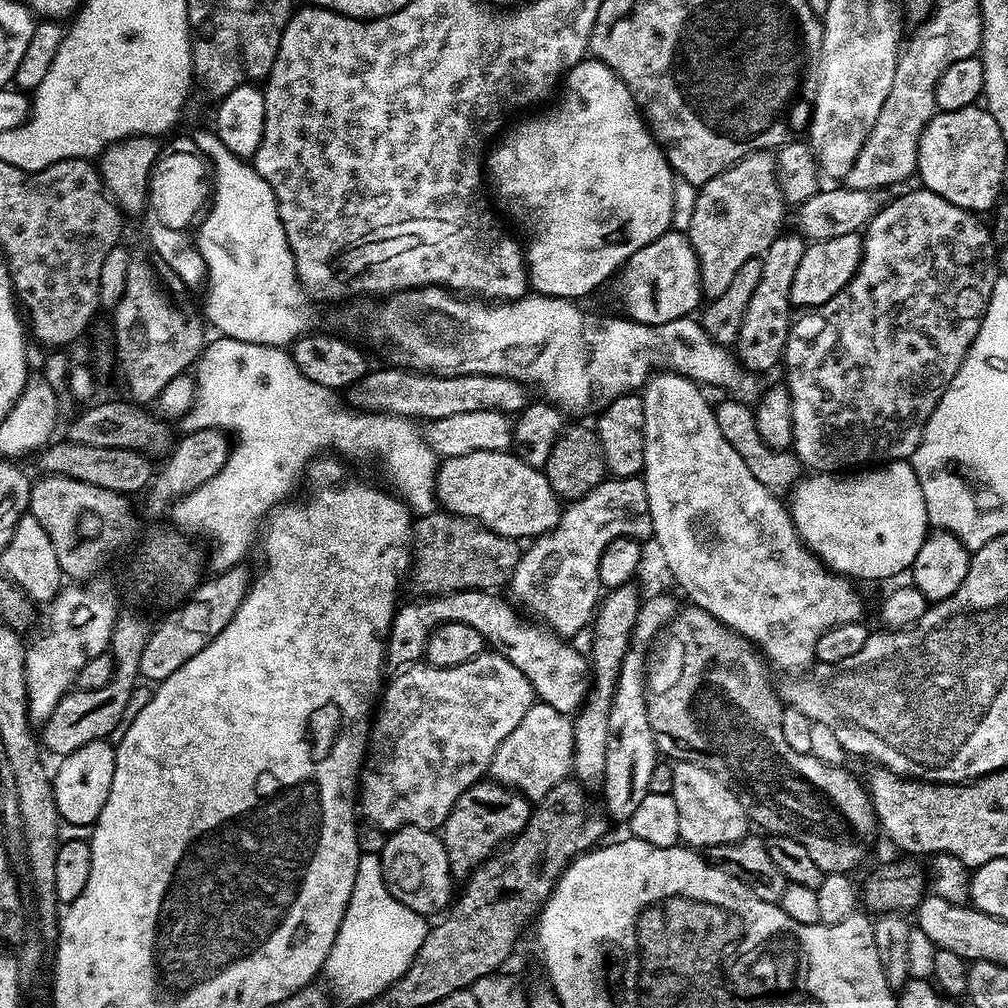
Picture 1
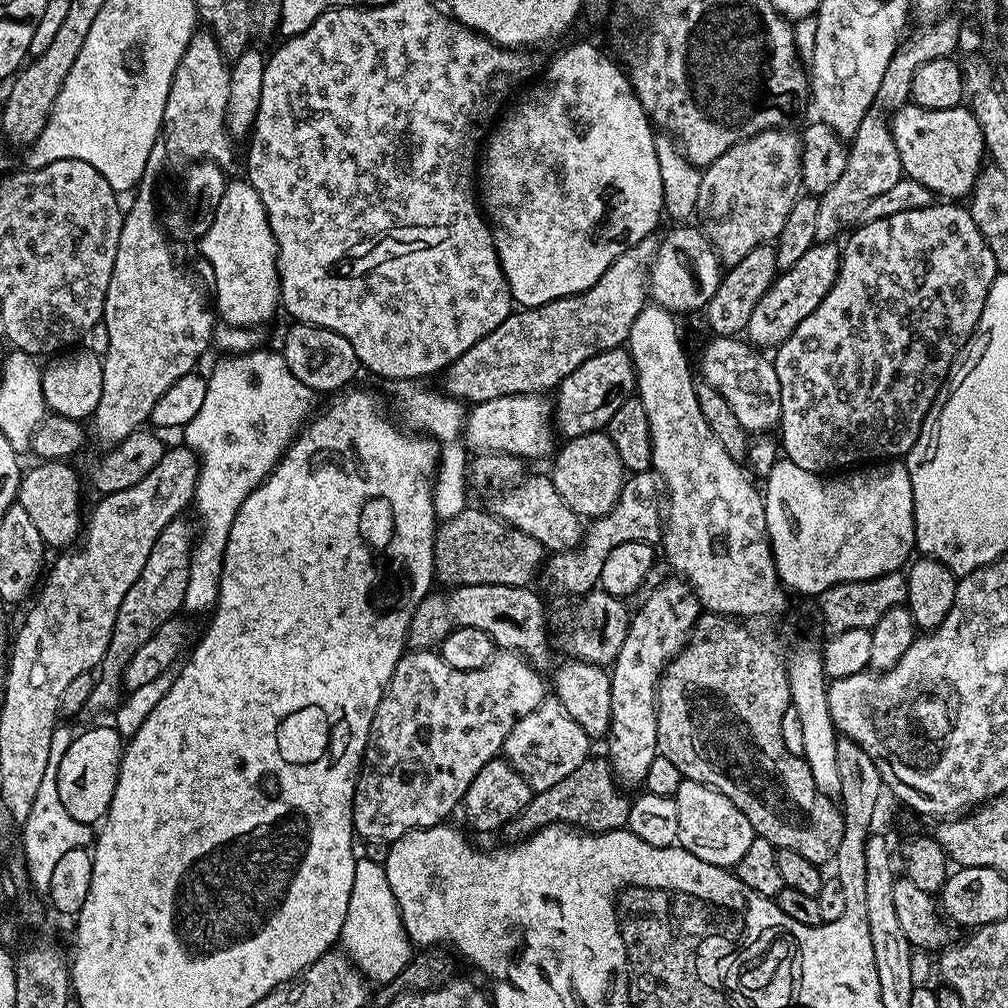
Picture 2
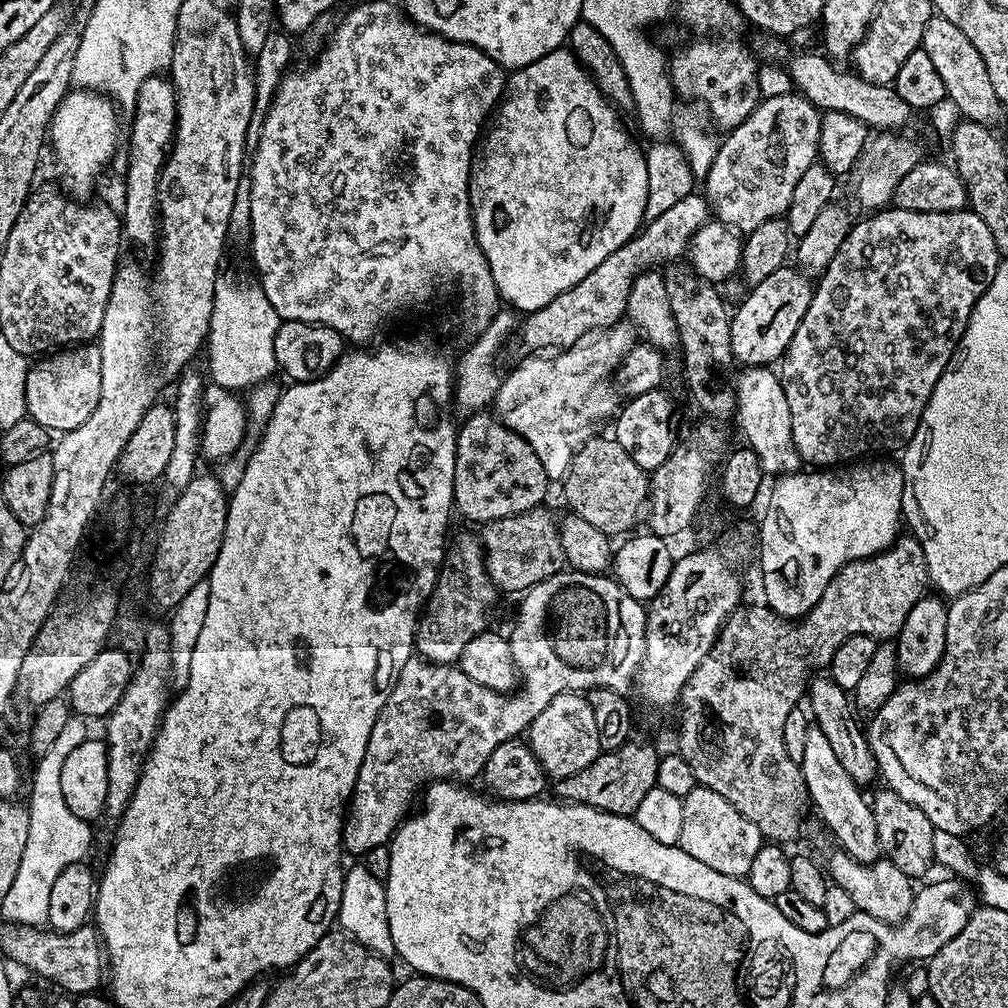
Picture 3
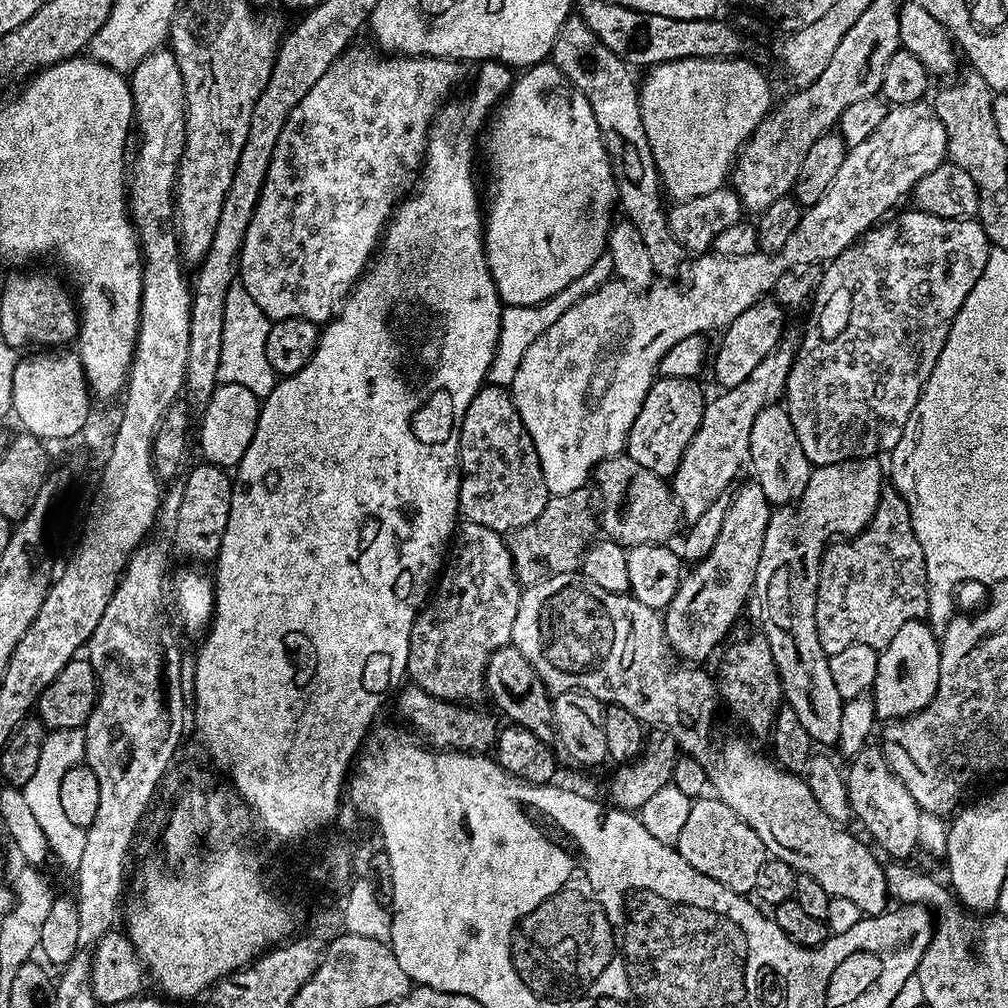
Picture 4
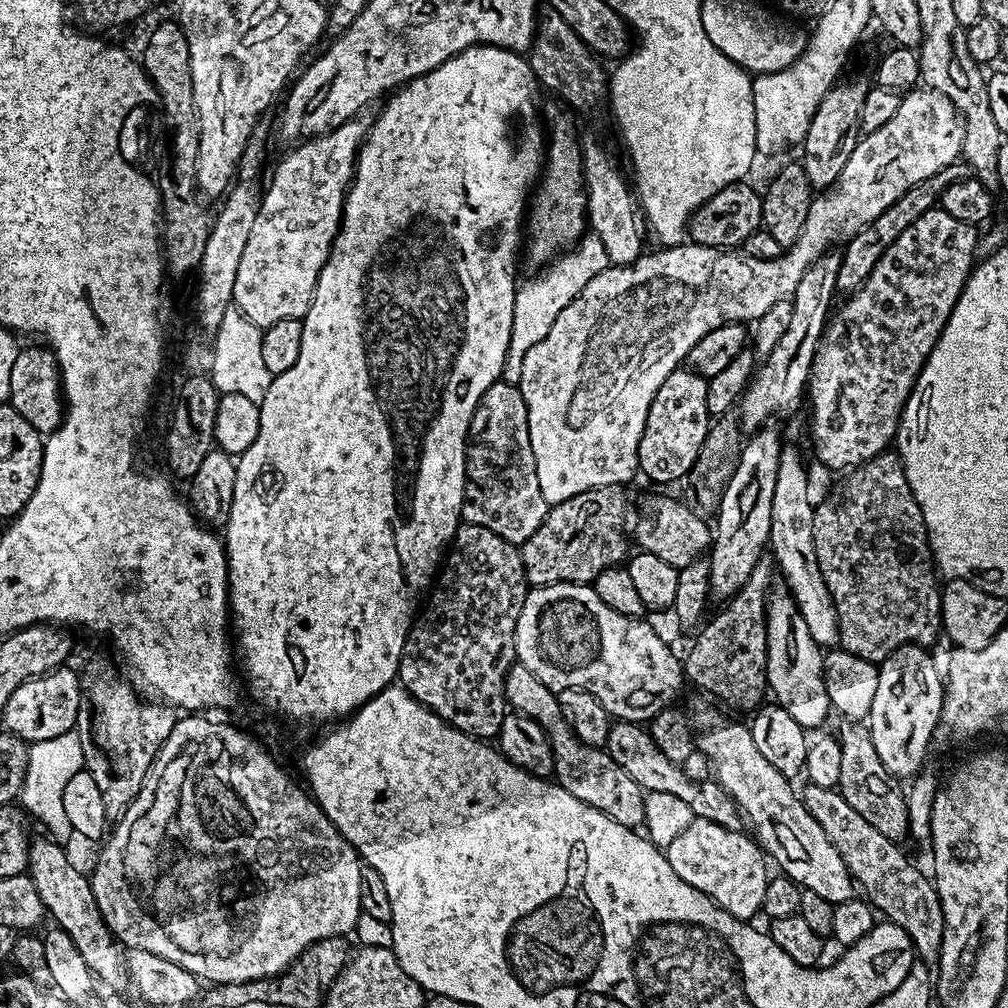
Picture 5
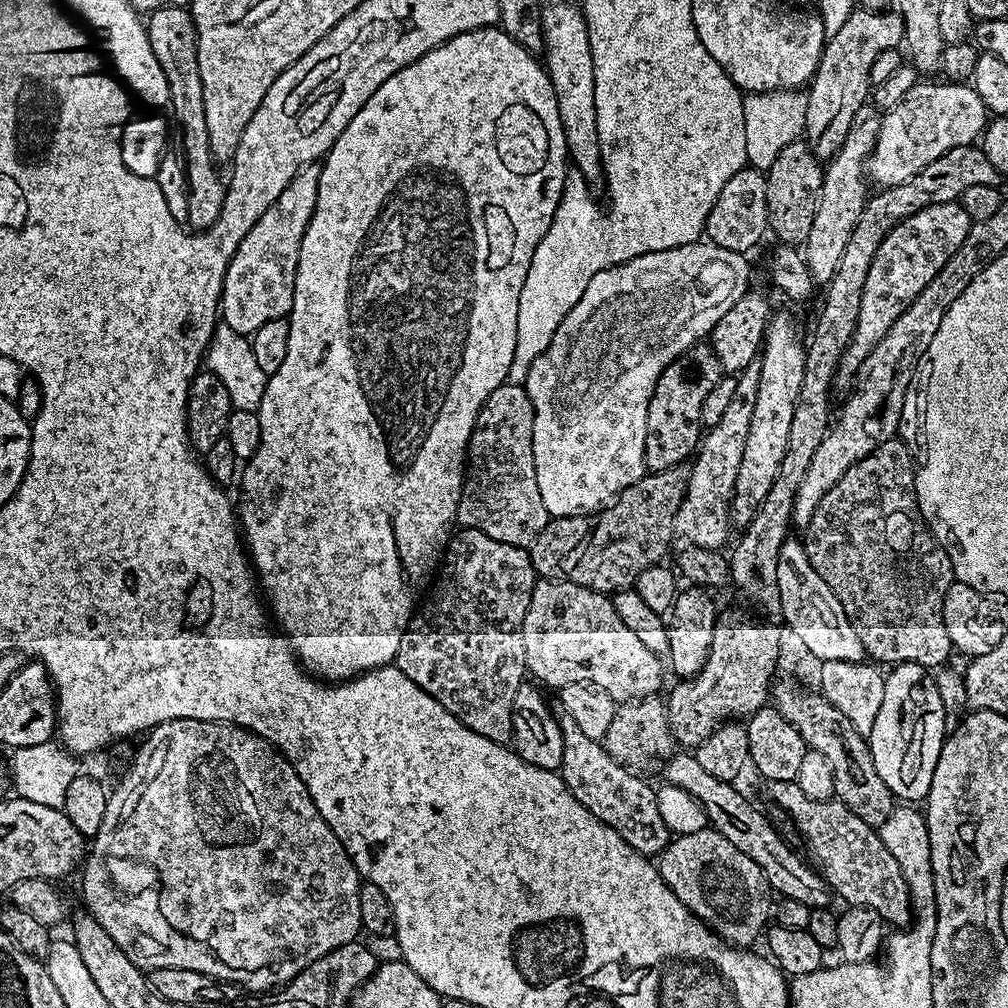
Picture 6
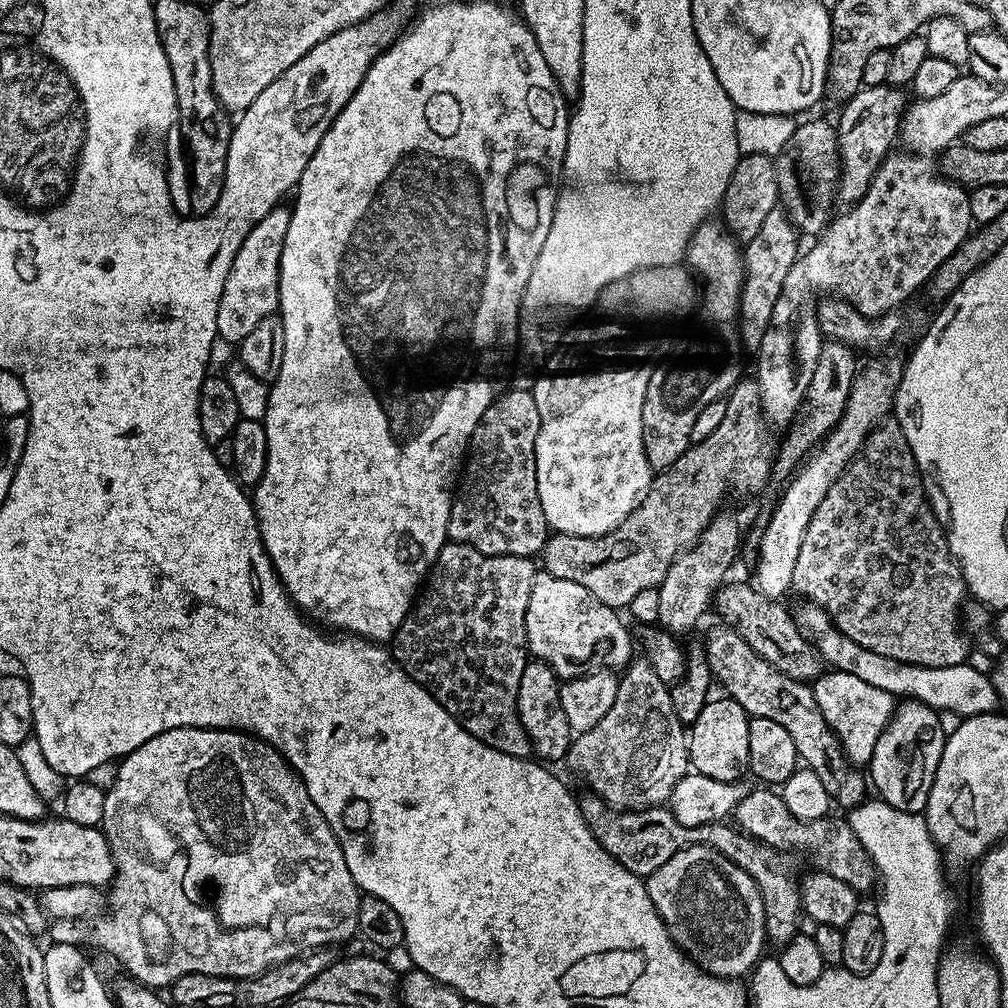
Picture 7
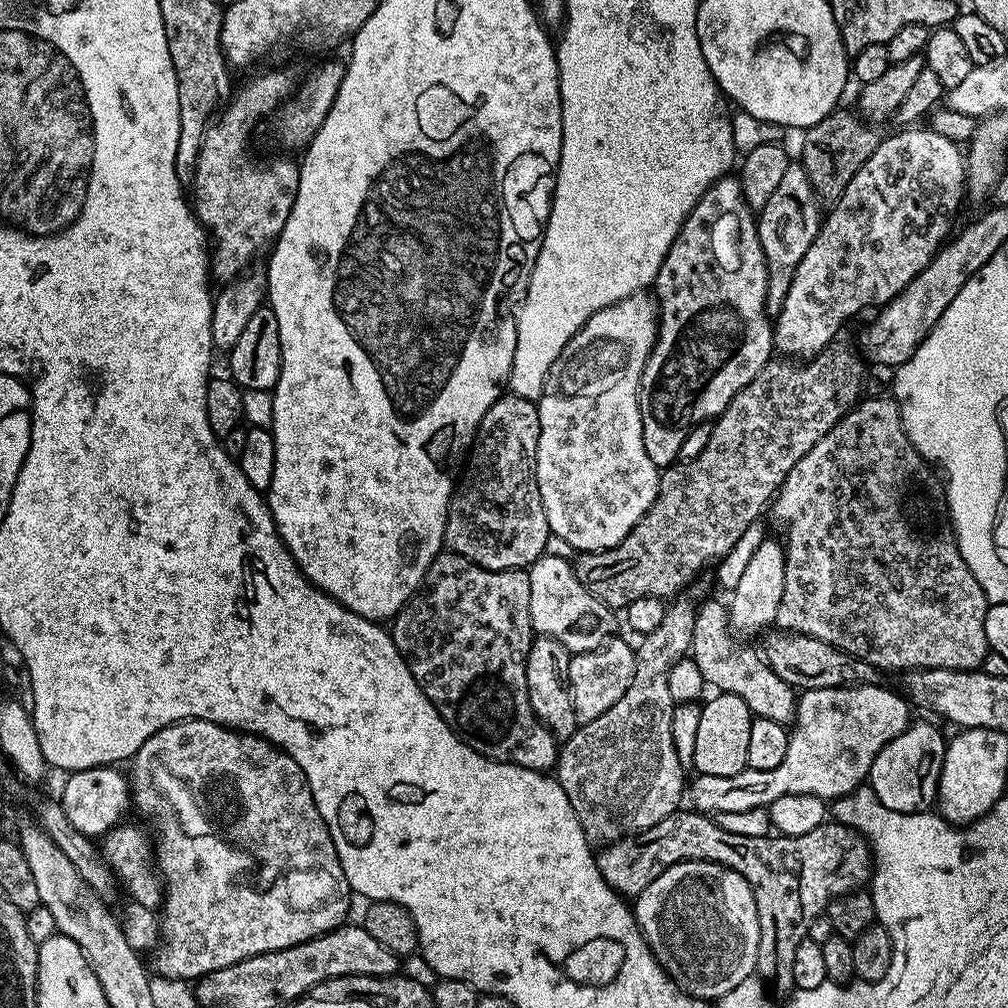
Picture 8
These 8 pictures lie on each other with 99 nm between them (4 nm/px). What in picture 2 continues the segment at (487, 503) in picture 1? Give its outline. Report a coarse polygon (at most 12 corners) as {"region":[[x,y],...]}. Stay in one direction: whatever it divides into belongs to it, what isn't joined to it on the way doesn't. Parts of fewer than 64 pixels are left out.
{"region":[[525,475],[492,515],[549,553],[582,539],[582,520],[551,475]]}

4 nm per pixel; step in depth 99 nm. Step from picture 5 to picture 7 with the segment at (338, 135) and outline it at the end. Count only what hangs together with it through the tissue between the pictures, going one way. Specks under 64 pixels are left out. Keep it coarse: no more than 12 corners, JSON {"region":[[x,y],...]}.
{"region":[[291,211],[246,234],[218,302],[216,335],[239,346],[280,306]]}

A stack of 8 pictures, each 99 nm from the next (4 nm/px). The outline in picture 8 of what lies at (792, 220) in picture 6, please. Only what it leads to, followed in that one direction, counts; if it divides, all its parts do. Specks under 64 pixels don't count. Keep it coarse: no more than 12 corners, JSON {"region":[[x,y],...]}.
{"region":[[855,111],[803,133],[817,197],[840,199],[881,133]]}

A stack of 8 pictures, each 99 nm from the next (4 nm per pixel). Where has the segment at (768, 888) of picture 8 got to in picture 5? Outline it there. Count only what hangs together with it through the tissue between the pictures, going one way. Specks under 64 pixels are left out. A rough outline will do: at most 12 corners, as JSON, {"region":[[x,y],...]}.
{"region":[[516,662],[507,707],[548,732],[554,780],[639,829],[643,788],[572,732],[557,693]]}

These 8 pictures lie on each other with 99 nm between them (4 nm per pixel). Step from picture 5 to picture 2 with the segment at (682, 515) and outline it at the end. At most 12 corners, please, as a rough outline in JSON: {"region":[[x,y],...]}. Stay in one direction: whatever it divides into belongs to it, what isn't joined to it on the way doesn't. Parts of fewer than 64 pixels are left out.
{"region":[[607,431],[564,440],[550,475],[581,518],[618,502],[626,469]]}

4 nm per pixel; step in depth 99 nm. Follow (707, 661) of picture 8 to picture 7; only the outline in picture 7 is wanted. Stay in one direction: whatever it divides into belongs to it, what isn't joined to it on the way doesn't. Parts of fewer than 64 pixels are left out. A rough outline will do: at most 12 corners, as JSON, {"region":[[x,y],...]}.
{"region":[[727,626],[708,665],[749,717],[790,733],[797,757],[851,810],[866,776],[850,766],[811,687],[779,672]]}

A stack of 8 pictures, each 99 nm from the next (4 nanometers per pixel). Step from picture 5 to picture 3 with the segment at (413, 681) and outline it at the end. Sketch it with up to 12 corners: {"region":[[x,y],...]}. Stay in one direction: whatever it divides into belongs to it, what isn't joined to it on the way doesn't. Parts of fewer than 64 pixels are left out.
{"region":[[479,535],[451,537],[415,651],[455,665],[498,589]]}

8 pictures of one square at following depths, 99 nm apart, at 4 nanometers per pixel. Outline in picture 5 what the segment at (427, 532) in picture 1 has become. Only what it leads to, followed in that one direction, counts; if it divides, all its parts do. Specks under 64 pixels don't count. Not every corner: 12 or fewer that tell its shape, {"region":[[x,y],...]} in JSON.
{"region":[[624,491],[549,507],[519,545],[529,585],[592,584],[625,563]]}

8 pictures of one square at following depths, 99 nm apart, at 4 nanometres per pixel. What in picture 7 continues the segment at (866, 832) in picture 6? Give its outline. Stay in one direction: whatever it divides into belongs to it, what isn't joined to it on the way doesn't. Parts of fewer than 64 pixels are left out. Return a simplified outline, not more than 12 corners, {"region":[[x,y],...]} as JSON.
{"region":[[747,791],[741,831],[812,856],[867,894],[876,868],[847,819],[800,820],[779,791]]}

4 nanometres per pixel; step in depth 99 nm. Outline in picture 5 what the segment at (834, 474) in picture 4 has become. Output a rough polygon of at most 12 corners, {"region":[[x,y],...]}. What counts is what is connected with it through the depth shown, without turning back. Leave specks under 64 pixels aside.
{"region":[[769,591],[767,691],[798,726],[833,711],[825,653],[792,593]]}

